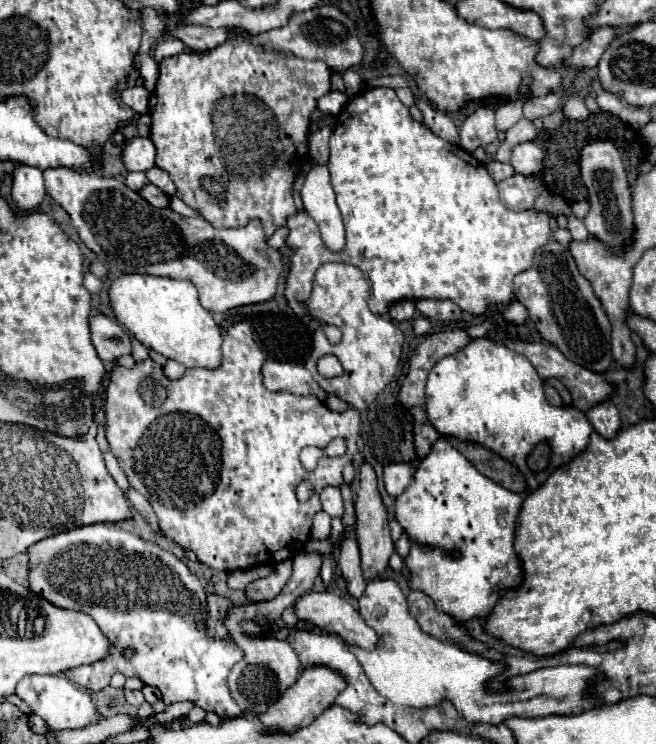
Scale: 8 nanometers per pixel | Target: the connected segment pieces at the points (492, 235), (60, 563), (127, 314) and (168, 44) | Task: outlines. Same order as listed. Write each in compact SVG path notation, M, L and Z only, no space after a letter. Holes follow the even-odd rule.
M372 88L350 100L336 118L329 150L327 166L346 226L346 248L332 254L322 244L318 226L306 212L288 218L286 226L290 234L286 244L294 248L294 254L286 280L286 300L306 302L316 270L326 262L344 262L360 268L370 280L368 308L374 314L386 314L388 306L398 300L448 298L464 312L482 316L490 306L504 306L514 298L514 276L532 266L536 248L546 244L552 236L546 214L508 210L500 202L496 182L490 178L484 164L470 152L466 154L462 148L438 138L422 122L412 120L408 108L398 100L392 88Z
M88 524L44 538L30 546L28 554L30 590L60 608L90 614L100 630L110 638L114 648L108 658L96 664L68 670L68 680L86 690L98 692L110 684L112 674L122 672L124 676L138 676L144 684L160 688L164 704L192 700L196 706L204 708L206 712L216 712L222 718L236 718L242 714L242 708L232 700L226 684L226 676L230 668L242 658L242 650L234 644L232 638L214 640L206 636L202 628L204 620L208 618L204 588L200 580L186 568L186 564L172 552L166 552L160 546L120 528L106 524ZM126 648L132 650L130 658L124 658L122 654Z
M124 274L122 278L112 280L110 284L110 304L114 314L122 326L130 330L144 346L160 352L166 358L172 358L186 368L208 368L214 370L222 362L220 346L222 346L222 332L220 326L214 322L212 314L204 310L198 302L198 292L190 280L174 280L174 278L158 278L148 274Z
M166 38L166 40L158 42L158 46L154 48L154 60L160 62L162 58L168 58L168 56L174 56L174 54L182 54L182 52L204 54L204 50L194 50L194 48L186 46L184 42L180 42L178 38Z

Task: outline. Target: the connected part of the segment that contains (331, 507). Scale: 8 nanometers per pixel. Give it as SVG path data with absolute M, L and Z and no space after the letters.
M326 486L326 488L320 492L320 504L322 504L322 510L324 510L326 514L342 518L344 506L342 506L340 488L336 488L336 486Z

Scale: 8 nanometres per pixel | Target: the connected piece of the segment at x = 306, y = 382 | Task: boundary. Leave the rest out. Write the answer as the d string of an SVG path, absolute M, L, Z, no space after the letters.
M266 360L262 366L262 380L272 392L290 392L296 396L316 394L320 400L324 398L324 390L314 382L312 374L308 374L302 364Z

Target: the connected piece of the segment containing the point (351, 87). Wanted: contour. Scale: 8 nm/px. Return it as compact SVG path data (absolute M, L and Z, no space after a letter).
M344 70L342 78L344 78L344 84L346 84L346 94L348 94L348 96L360 92L362 80L360 80L360 76L358 76L354 70Z

